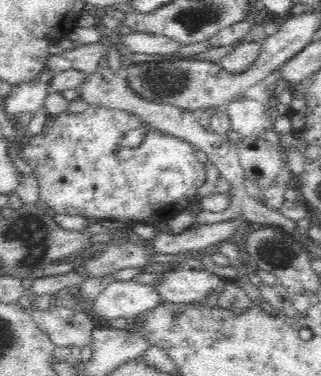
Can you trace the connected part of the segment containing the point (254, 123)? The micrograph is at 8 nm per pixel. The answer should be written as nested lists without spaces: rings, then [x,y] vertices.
[[[238,98],[229,102],[227,115],[231,122],[231,130],[243,137],[258,137],[265,131],[266,105],[254,98]]]

